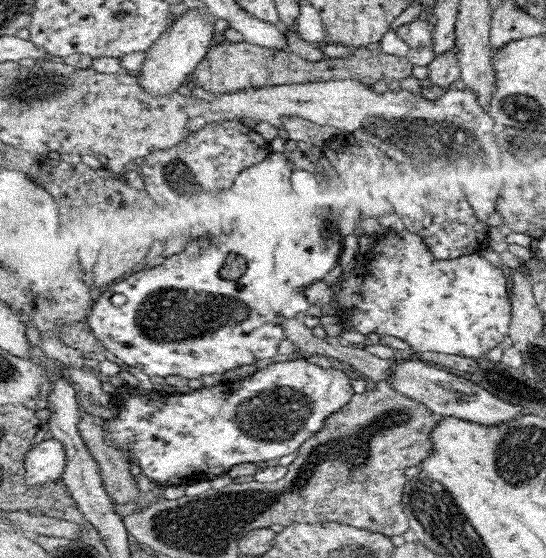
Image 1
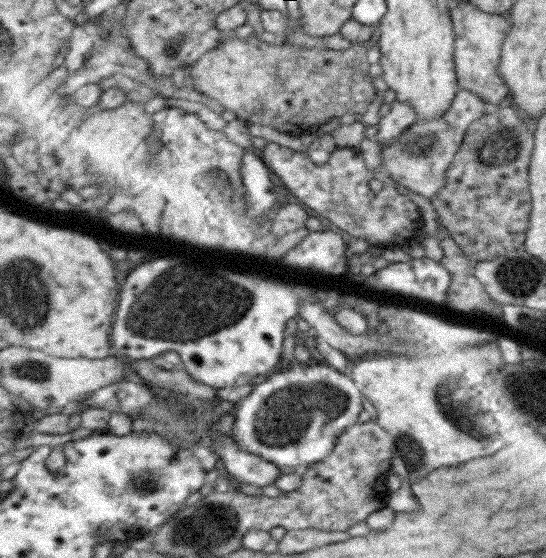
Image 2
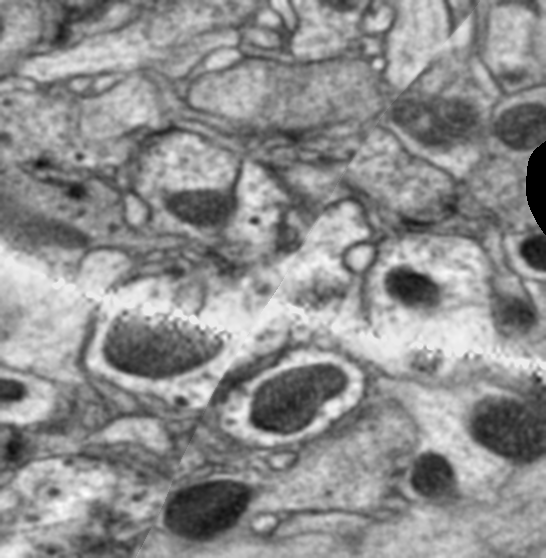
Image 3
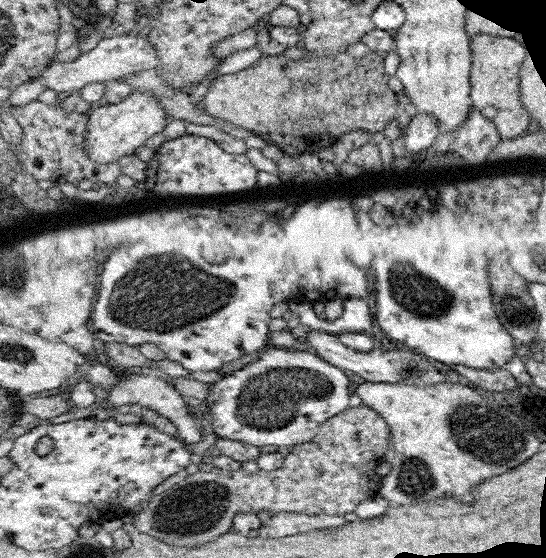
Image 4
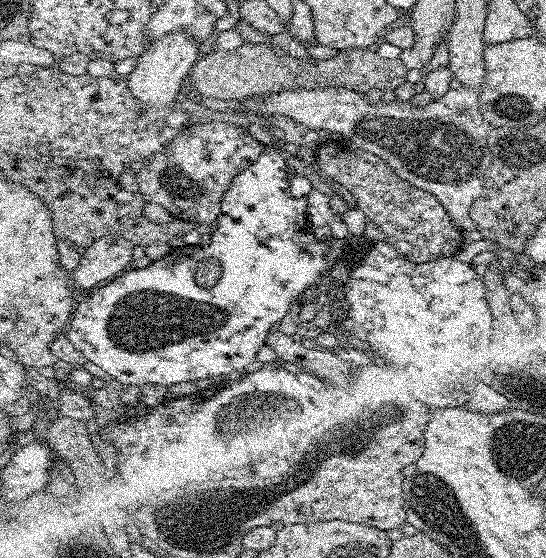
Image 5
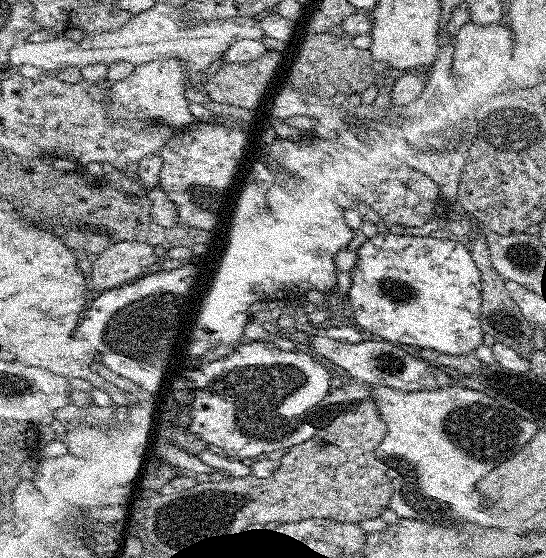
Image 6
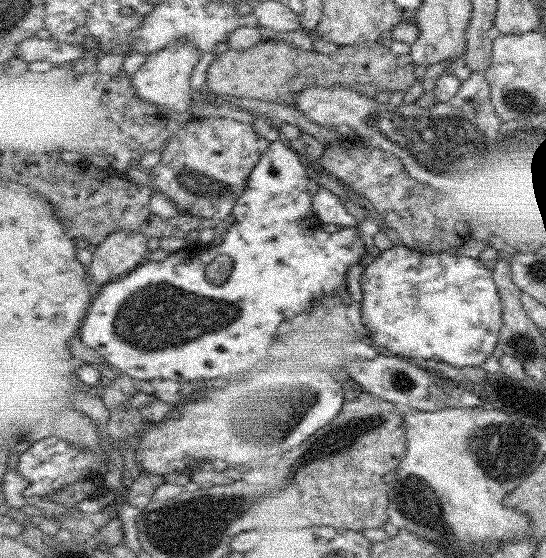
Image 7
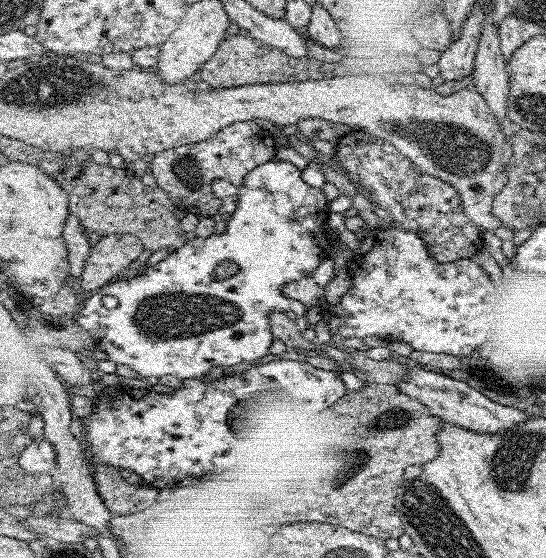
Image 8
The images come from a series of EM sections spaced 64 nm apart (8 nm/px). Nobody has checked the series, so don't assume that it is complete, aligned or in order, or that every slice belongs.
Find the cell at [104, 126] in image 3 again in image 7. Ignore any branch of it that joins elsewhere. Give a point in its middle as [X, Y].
[165, 80]

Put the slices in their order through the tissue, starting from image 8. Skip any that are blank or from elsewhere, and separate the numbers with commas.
8, 1, 5, 7, 6, 3, 4, 2

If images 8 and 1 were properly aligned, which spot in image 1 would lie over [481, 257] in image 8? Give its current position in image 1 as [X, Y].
[490, 255]

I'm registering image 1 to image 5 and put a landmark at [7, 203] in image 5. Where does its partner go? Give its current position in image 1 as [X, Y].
[11, 201]

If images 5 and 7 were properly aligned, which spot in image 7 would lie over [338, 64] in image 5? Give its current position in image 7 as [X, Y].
[351, 60]

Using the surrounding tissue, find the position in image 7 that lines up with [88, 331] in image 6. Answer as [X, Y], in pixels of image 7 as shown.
[95, 325]

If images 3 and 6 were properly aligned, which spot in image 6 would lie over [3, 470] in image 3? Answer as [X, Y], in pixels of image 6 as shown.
[19, 466]

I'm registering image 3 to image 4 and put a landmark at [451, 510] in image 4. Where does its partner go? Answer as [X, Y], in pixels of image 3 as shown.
[465, 501]

